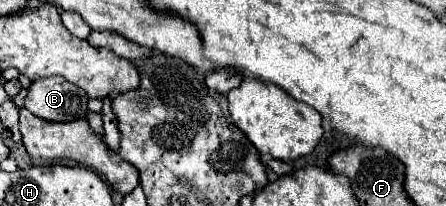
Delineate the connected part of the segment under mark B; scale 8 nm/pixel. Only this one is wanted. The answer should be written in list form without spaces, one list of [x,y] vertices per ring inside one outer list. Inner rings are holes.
[[[51,76],[31,82],[25,108],[43,120],[69,122],[85,116],[87,94],[65,78]]]

